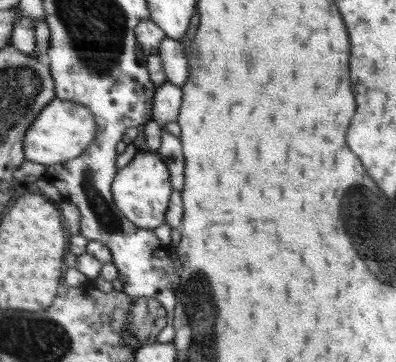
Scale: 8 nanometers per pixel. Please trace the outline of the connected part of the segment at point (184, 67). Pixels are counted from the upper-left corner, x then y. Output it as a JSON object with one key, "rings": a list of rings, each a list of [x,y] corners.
{"rings":[[[164,36],[158,54],[162,60],[162,67],[167,81],[177,86],[184,86],[188,78],[188,63],[184,52],[184,45],[168,36]]]}

